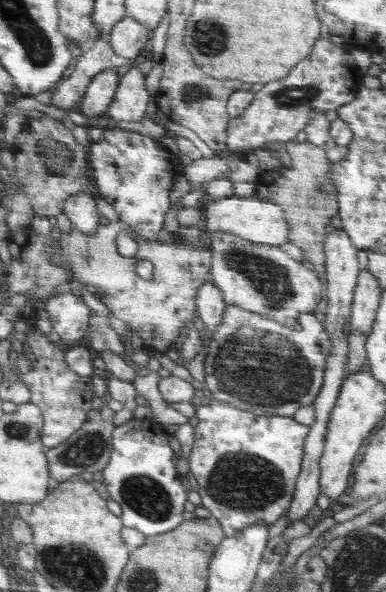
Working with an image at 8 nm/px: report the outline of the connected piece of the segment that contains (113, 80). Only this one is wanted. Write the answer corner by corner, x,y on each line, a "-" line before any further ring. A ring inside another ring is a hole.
118,68
100,73
89,86
89,91
78,110
89,118
107,116
110,105
115,101
120,83

